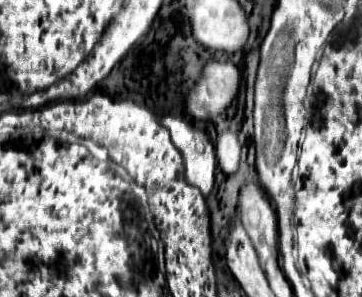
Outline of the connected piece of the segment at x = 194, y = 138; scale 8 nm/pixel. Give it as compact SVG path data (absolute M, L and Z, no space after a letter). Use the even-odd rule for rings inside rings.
M176 115L160 117L160 123L168 127L172 143L182 151L186 165L186 181L190 185L196 185L208 197L216 173L216 153L208 135L204 130Z

